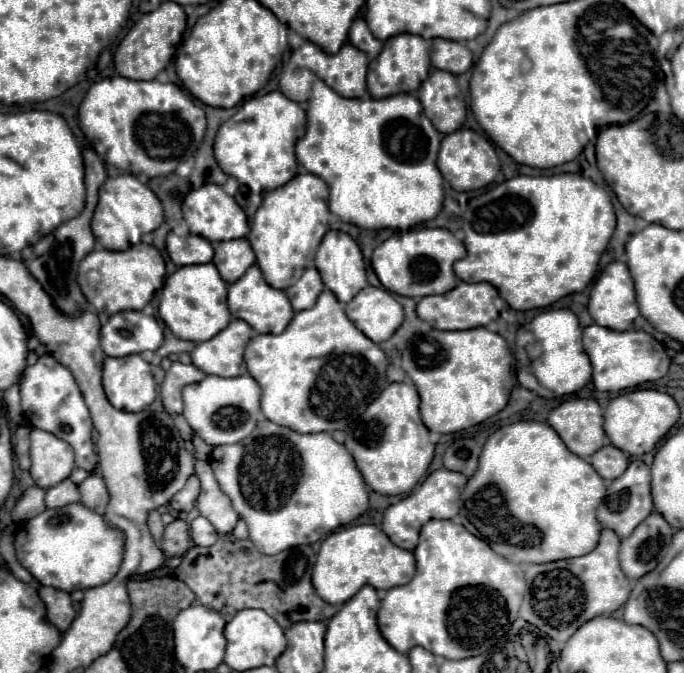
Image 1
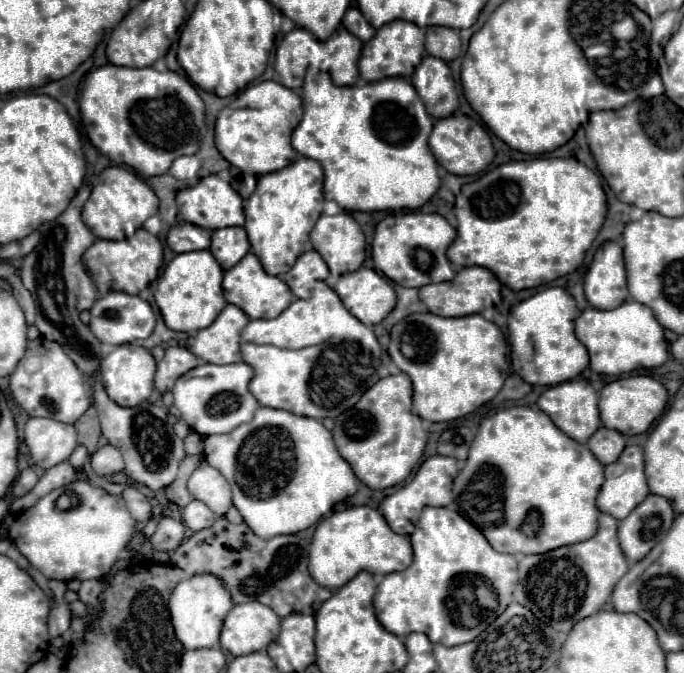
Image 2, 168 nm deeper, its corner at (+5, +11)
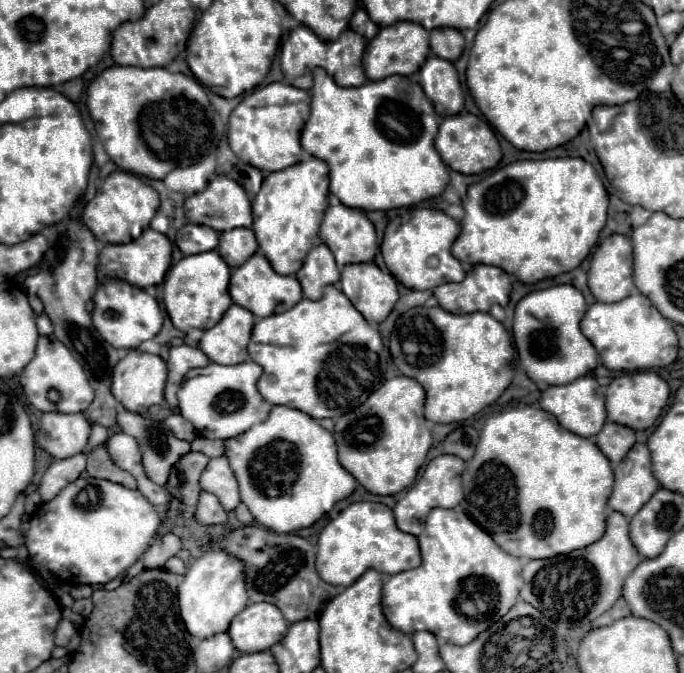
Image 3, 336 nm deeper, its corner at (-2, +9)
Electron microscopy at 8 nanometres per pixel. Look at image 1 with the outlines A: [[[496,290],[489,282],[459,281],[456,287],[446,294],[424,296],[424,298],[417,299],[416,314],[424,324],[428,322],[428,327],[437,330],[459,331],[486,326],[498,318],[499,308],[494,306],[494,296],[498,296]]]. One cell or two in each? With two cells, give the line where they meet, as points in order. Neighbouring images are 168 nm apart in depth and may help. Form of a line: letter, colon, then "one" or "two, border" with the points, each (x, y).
A: one

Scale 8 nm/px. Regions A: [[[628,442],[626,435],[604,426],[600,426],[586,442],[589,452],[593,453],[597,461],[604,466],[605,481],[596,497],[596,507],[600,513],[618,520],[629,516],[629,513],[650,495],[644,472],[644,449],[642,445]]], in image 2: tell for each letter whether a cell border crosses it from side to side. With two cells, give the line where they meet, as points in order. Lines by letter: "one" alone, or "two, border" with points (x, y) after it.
A: two, border (628, 443), (613, 462), (604, 466)

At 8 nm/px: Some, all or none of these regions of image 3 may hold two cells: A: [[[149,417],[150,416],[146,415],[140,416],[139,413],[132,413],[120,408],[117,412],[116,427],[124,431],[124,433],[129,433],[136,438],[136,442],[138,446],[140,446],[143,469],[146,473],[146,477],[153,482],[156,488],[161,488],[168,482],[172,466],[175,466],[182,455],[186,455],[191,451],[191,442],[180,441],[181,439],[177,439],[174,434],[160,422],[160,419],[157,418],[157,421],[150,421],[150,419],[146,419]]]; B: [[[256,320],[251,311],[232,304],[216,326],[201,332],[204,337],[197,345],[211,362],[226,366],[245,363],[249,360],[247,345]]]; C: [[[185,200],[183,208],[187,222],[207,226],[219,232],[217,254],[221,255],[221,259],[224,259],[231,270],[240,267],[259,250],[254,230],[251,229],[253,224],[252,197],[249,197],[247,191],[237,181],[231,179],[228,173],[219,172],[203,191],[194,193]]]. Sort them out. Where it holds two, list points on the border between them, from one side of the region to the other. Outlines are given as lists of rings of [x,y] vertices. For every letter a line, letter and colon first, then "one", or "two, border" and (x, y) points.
A: one
B: one
C: two, border (250, 228), (237, 227), (219, 233)

